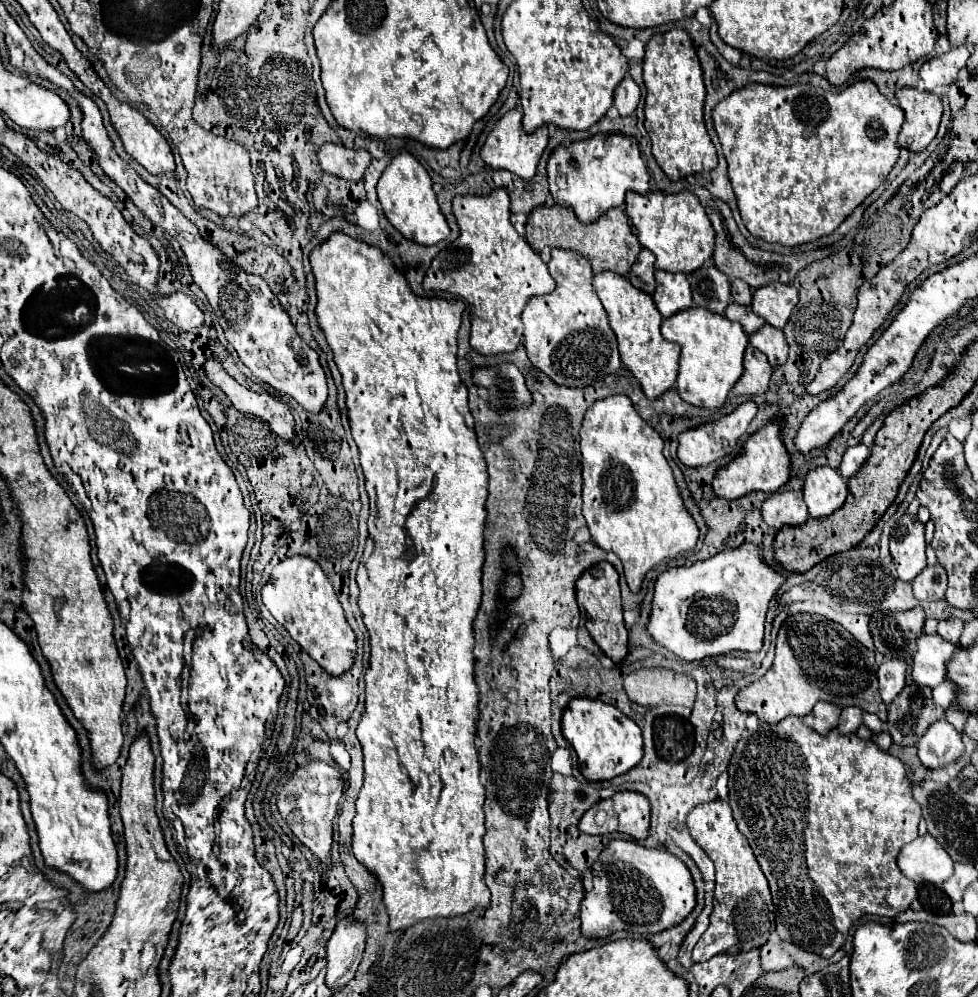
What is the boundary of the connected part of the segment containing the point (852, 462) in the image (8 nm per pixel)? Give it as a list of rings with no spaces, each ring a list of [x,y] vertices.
[[[864,443],[848,447],[840,465],[840,473],[844,477],[854,477],[854,473],[858,473],[858,469],[868,461],[868,457],[870,457],[870,447],[866,447]]]

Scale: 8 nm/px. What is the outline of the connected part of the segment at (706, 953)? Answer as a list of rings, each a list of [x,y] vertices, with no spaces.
[[[710,801],[694,807],[686,817],[686,827],[690,837],[706,851],[716,867],[716,889],[714,889],[714,911],[710,915],[710,925],[696,943],[692,951],[694,961],[708,961],[710,957],[726,951],[744,953],[760,949],[768,935],[776,929],[774,905],[768,881],[750,851],[746,837],[736,827],[732,809],[726,801]]]

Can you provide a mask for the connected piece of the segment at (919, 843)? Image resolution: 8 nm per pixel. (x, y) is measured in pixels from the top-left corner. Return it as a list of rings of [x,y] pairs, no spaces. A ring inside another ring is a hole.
[[[930,833],[918,837],[900,851],[898,867],[918,885],[942,885],[954,873],[954,863],[950,855]]]

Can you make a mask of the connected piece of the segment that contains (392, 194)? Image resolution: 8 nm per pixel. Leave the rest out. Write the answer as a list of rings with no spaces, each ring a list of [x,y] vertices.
[[[400,153],[392,159],[392,163],[384,169],[376,189],[384,215],[410,241],[420,245],[436,245],[438,241],[448,237],[450,227],[436,203],[436,195],[432,191],[432,179],[428,171],[410,153]]]

